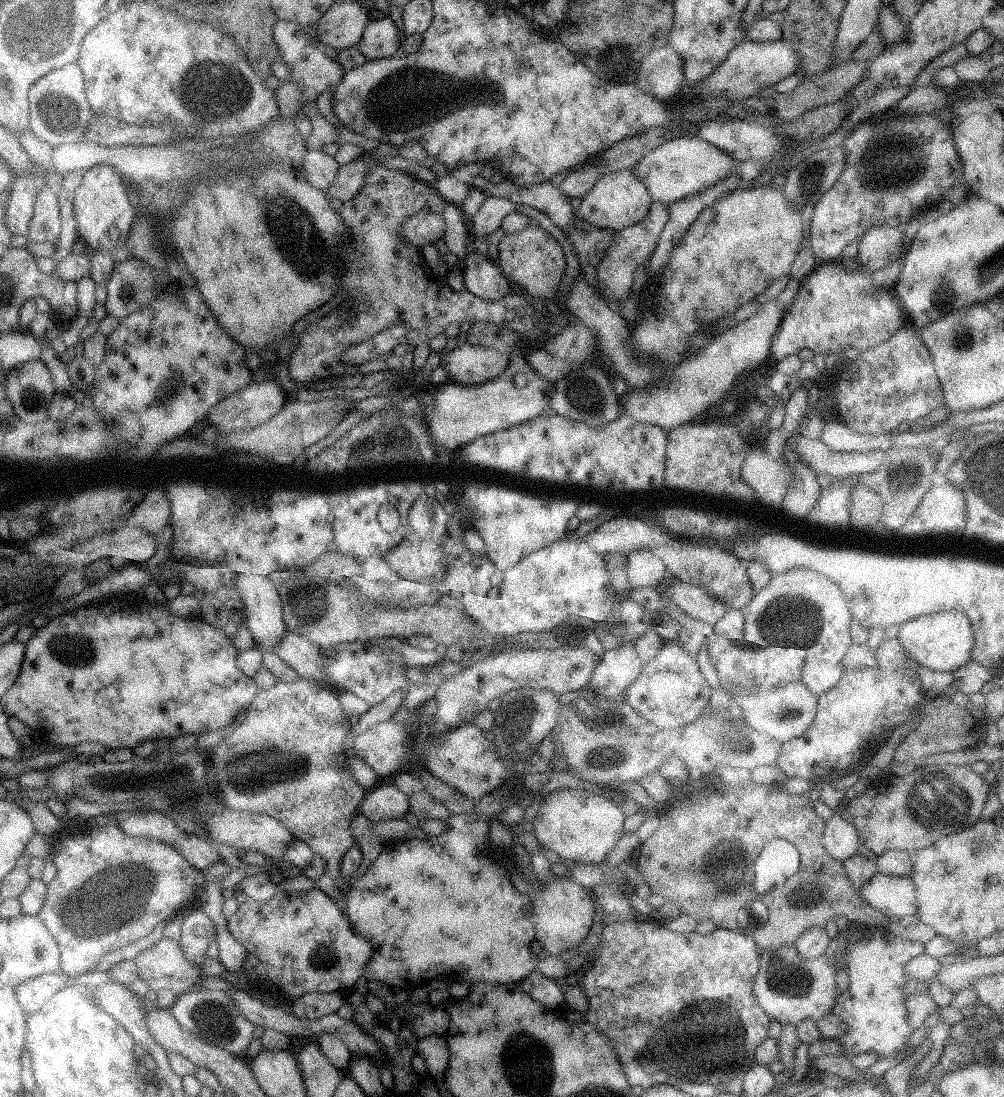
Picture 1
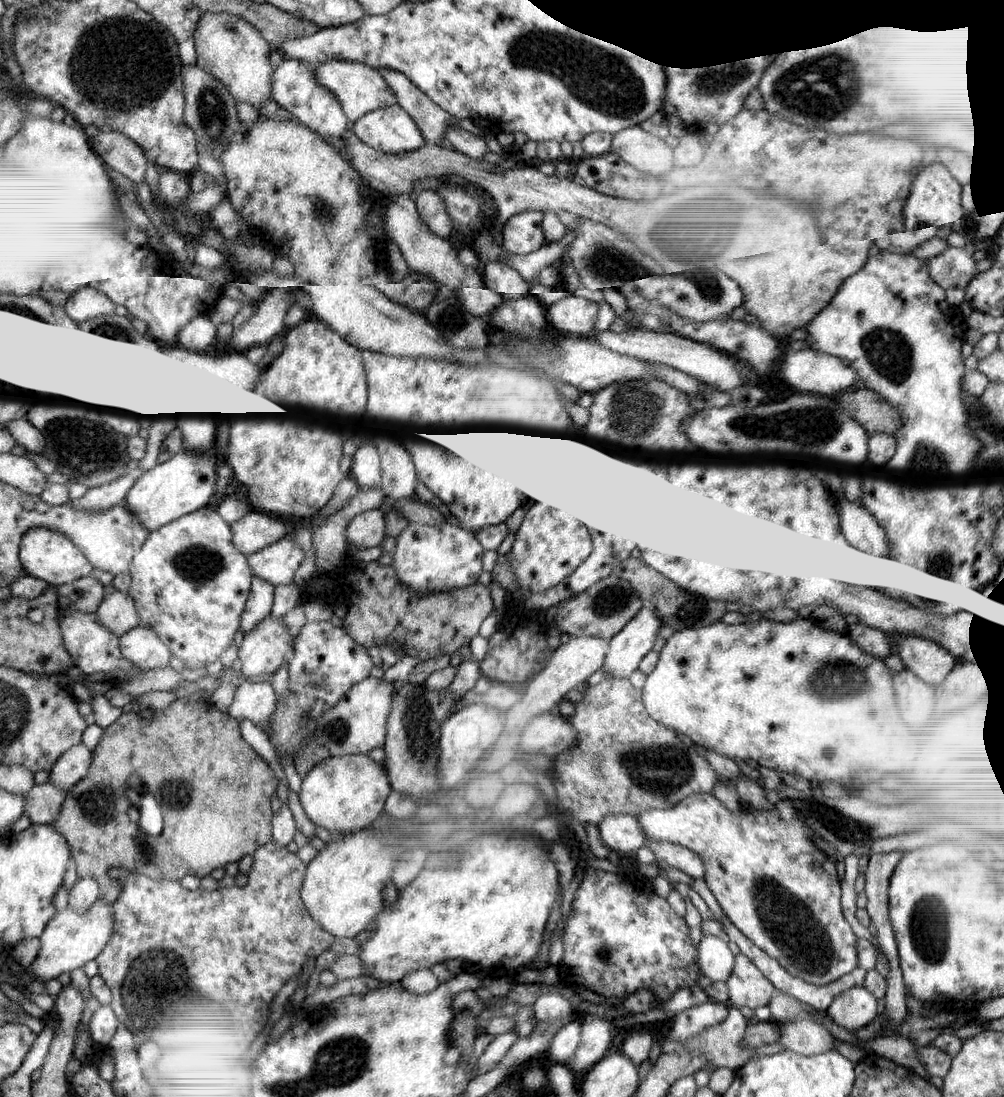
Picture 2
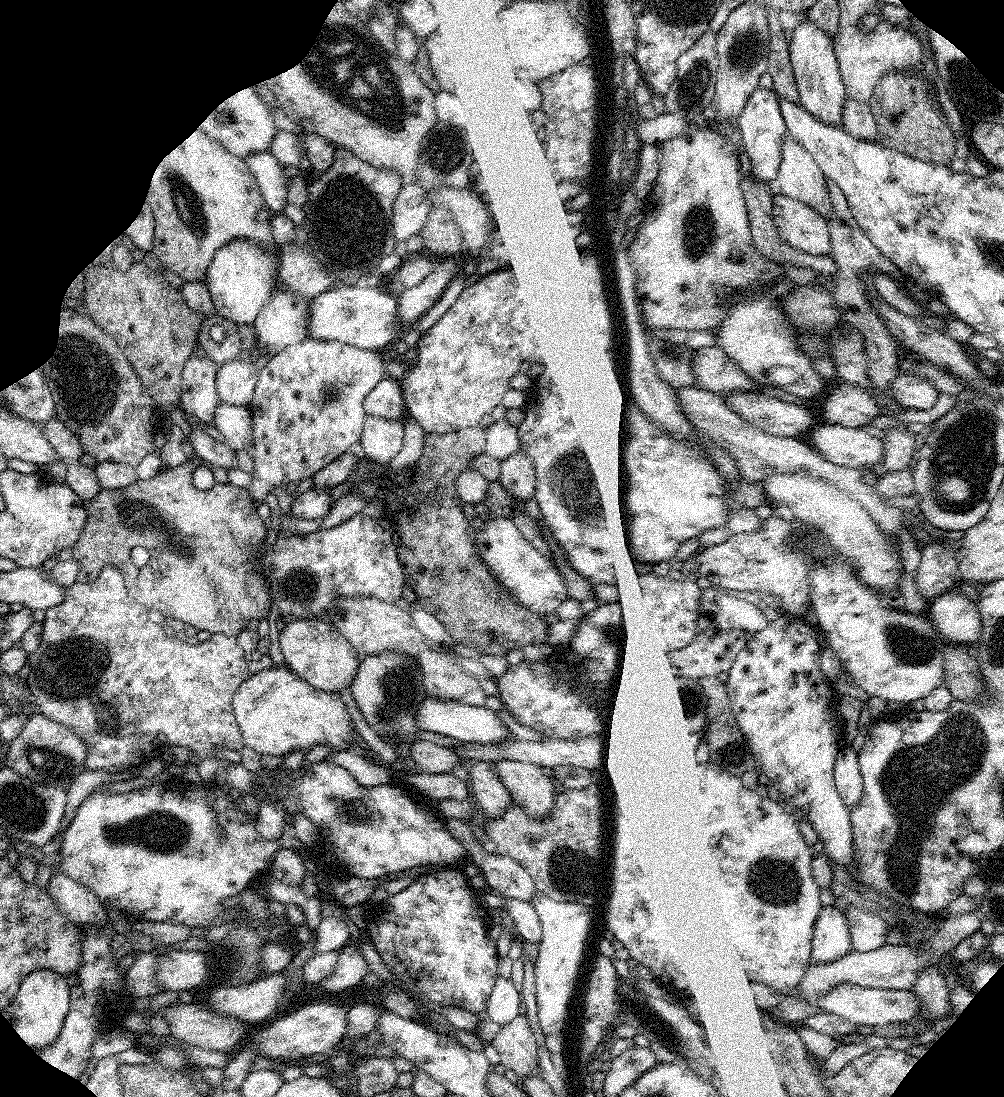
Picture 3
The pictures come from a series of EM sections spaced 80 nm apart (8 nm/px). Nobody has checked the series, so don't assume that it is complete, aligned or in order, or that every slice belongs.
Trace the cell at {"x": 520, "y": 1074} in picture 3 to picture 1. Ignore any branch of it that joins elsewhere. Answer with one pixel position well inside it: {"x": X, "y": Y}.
{"x": 163, "y": 966}

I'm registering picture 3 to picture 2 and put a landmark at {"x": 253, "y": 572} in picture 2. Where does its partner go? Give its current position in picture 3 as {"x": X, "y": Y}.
{"x": 362, "y": 435}

